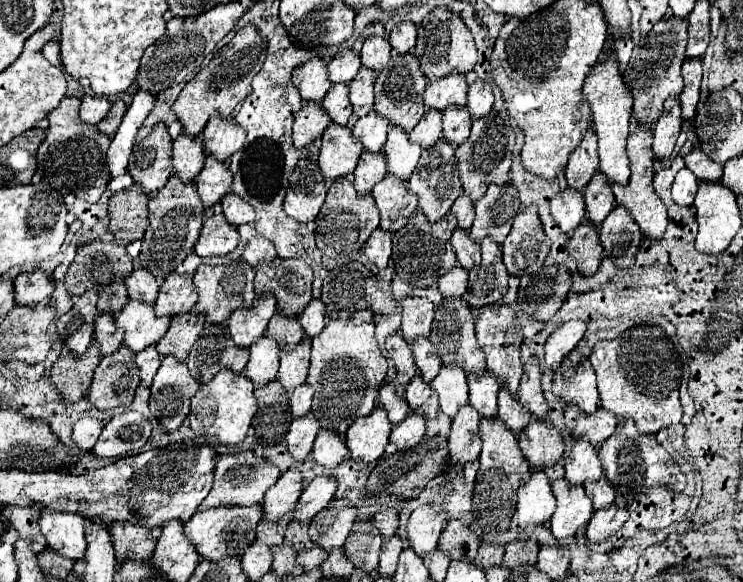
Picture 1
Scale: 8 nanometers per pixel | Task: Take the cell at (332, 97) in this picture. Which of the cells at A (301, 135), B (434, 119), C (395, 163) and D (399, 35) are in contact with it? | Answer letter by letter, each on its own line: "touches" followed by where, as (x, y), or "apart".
A: touches (325, 111)
B: apart
C: apart
D: apart

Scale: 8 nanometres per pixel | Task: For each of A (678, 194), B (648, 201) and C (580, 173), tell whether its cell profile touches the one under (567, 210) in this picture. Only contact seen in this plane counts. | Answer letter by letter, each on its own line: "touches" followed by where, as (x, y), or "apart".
A: apart
B: apart
C: touches (574, 190)

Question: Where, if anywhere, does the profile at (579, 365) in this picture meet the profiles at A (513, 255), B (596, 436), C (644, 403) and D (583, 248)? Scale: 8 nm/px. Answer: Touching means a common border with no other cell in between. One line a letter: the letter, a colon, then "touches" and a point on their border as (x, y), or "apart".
A: apart
B: touches (581, 411)
C: touches (596, 379)
D: apart

